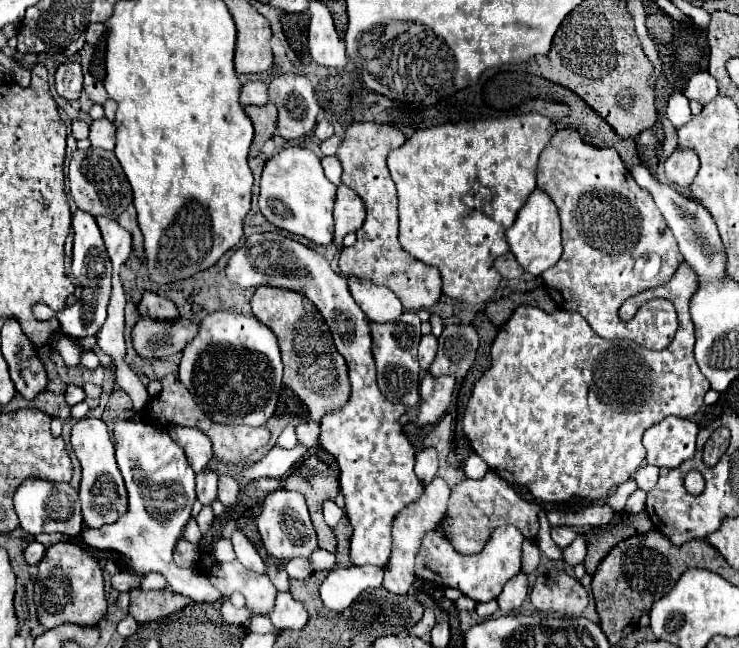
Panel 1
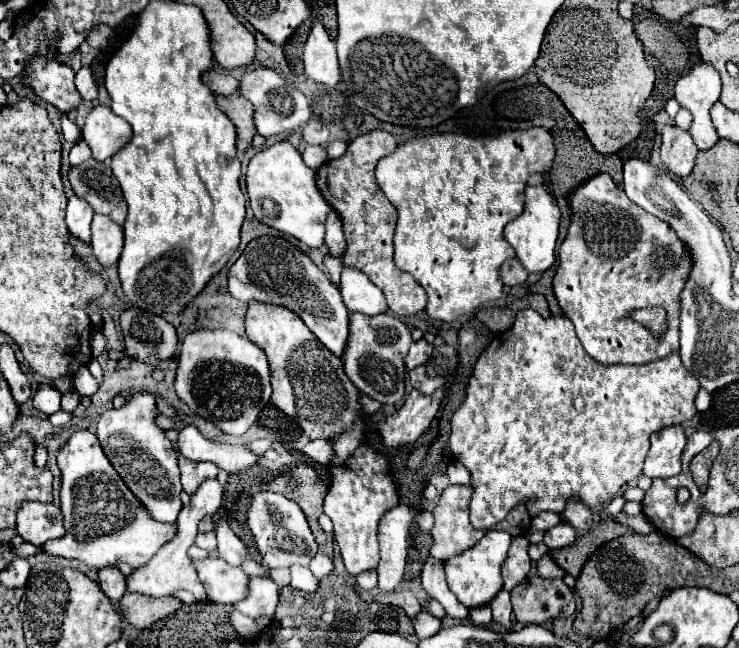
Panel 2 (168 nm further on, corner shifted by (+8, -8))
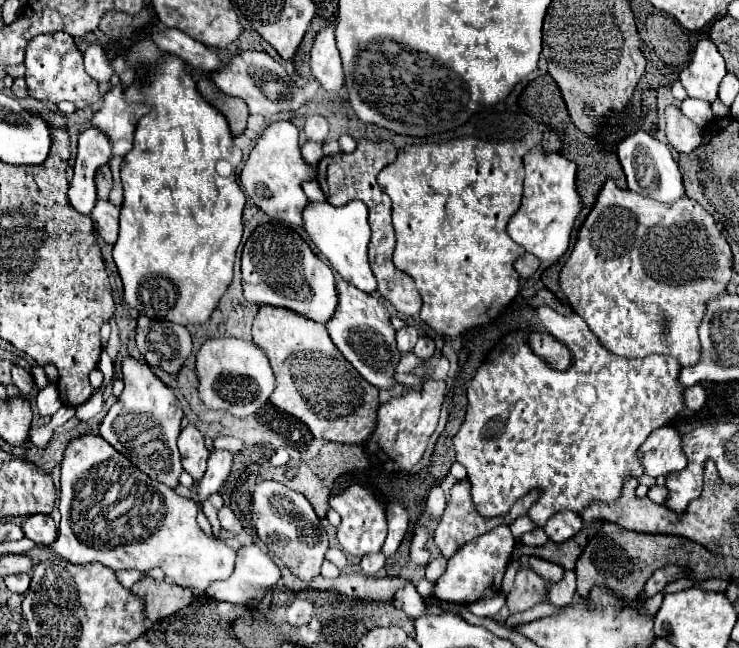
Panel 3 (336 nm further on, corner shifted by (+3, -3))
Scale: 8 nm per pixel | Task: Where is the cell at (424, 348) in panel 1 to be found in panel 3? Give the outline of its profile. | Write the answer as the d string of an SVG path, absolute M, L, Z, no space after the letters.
M422 336L422 338L418 338L418 342L416 342L416 346L414 346L414 354L418 356L418 358L430 358L432 354L434 354L434 340L430 338L430 336Z

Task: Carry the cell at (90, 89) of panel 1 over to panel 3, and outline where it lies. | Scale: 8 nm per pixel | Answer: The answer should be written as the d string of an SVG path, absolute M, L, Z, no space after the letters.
M90 44L88 50L84 52L84 68L86 74L94 78L98 84L104 84L112 78L112 66L98 44Z

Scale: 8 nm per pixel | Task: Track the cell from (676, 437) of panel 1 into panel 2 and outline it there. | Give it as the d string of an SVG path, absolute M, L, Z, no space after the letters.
M681 425L661 429L651 435L651 449L645 457L643 475L655 477L673 477L681 473L681 451L687 443L687 437Z

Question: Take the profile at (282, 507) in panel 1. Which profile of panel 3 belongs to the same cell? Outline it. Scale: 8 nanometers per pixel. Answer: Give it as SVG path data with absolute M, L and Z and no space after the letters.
M258 482L252 500L252 520L262 544L272 554L276 554L284 562L284 566L298 578L316 578L328 550L328 536L310 502L300 492L294 492L280 482Z

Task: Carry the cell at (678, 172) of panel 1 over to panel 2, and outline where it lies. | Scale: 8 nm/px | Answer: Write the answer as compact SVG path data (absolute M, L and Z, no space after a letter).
M665 125L661 135L663 135L663 143L661 143L663 167L675 177L689 175L699 151L689 131L679 129L677 125Z

